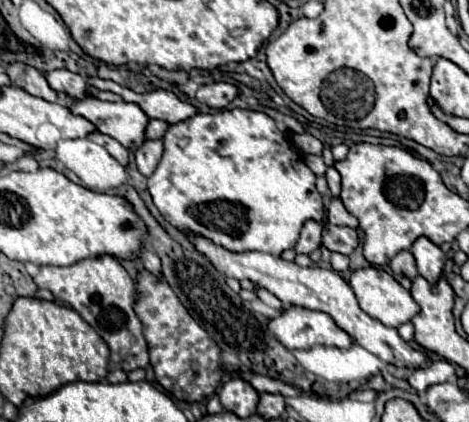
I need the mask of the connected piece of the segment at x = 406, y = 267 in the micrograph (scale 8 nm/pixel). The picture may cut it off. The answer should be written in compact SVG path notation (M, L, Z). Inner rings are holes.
M399 251L399 253L391 259L389 267L391 267L393 273L401 273L401 275L405 275L405 277L409 277L409 279L417 277L415 259L413 259L413 255L411 255L409 251Z

